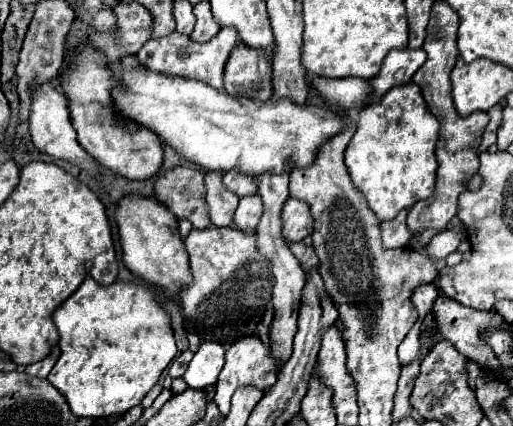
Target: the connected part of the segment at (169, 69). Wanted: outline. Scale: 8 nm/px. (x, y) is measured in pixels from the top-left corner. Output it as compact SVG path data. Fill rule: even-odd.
M222 27L214 39L210 39L208 43L194 43L184 35L178 35L176 31L160 37L160 39L150 39L150 43L146 43L146 47L142 47L142 51L138 51L138 59L152 71L158 71L162 75L176 75L176 77L184 77L184 79L196 79L202 81L218 91L224 91L222 87L222 73L224 73L224 65L230 57L230 51L234 49L238 41L238 31L234 31L234 27Z

